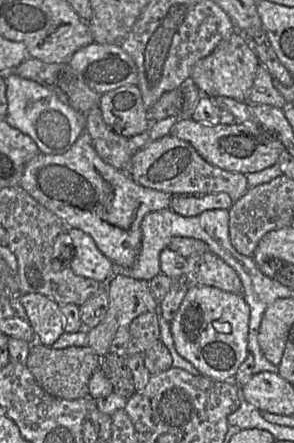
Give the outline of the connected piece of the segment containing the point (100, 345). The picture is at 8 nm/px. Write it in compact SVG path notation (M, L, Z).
M113 275L106 286L108 294L106 315L95 328L87 331L88 347L100 357L109 352L111 343L119 329L128 328L132 320L141 314L157 312L157 303L150 292L148 281L124 275Z

